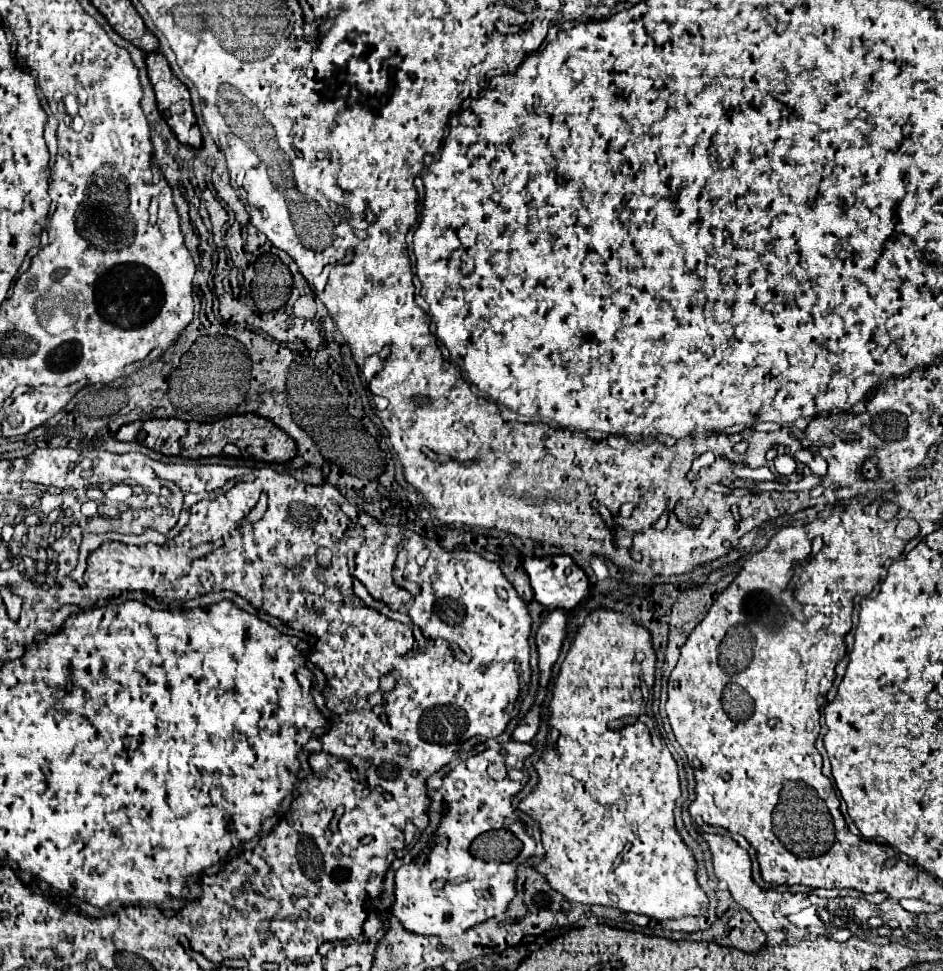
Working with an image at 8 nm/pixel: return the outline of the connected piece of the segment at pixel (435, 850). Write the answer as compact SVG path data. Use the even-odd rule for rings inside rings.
M474 759L474 767L468 767L466 763L468 761L464 761L464 767L458 765L444 779L442 797L448 809L436 831L436 845L428 853L426 865L416 865L416 861L412 861L408 865L402 865L394 875L396 903L392 907L392 913L412 933L446 935L446 931L466 931L478 923L484 923L490 917L504 913L506 905L516 895L516 865L512 861L520 855L524 845L512 831L506 829L506 819L508 819L508 811L516 811L514 799L526 787L526 783L514 781L508 777L502 781L492 779L486 771L488 767L486 765L482 767L480 759L478 763ZM484 889L490 891L492 895L490 899L484 899L478 895L478 891L484 891Z

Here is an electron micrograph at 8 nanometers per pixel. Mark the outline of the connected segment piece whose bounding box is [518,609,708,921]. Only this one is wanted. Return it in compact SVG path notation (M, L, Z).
M596 609L590 613L584 621L584 625L578 629L576 639L572 641L572 647L562 663L560 675L554 685L554 697L550 703L550 727L558 729L558 745L556 749L548 749L542 759L534 763L538 769L540 781L538 787L518 805L522 811L526 811L532 819L540 823L542 829L542 843L546 849L546 861L542 861L536 869L548 879L552 889L562 893L568 901L574 903L584 903L584 905L606 905L606 907L616 907L622 911L632 911L632 913L642 913L648 917L656 917L658 921L662 919L676 919L680 915L706 915L706 895L700 889L694 869L696 861L692 857L692 851L682 843L680 835L676 833L674 827L674 801L680 795L680 783L678 783L678 767L676 761L672 759L668 751L668 763L658 763L660 761L660 749L652 743L650 735L650 725L654 723L654 713L652 713L652 685L654 685L654 665L656 665L656 655L652 651L652 641L650 633L636 625L630 617L608 611L608 609Z

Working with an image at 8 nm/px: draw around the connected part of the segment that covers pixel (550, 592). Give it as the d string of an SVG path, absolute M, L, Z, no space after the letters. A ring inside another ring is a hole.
M556 555L556 557L544 557L544 559L524 557L524 569L530 577L536 601L540 605L548 607L550 611L562 607L564 611L572 613L590 595L588 579L586 579L584 571L568 555Z

